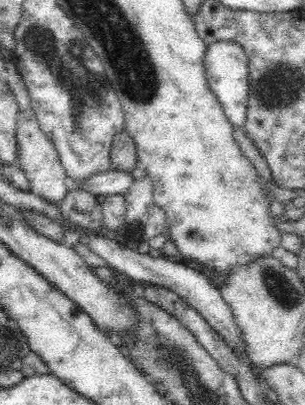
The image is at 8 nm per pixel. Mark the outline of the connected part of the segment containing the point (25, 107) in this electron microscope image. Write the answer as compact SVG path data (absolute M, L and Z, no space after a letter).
M21 102L16 118L16 139L18 142L18 162L30 182L31 193L41 197L51 205L57 205L65 198L70 189L65 169L59 161L58 152L48 136L43 134L31 105Z

